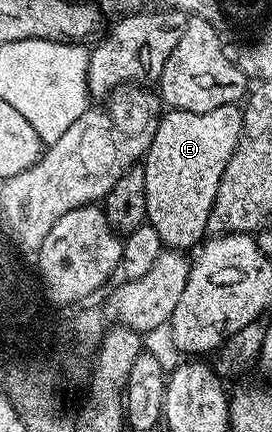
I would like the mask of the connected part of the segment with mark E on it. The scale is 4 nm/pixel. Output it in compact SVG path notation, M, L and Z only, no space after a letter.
M237 104L215 107L213 111L203 113L166 109L159 116L156 135L152 135L152 143L141 166L146 192L146 219L149 225L156 227L156 235L160 235L166 249L190 251L207 236L208 215L212 211L212 203L216 203L220 179L224 175L224 167L228 167L228 159L232 159L238 150L241 134L242 109Z

